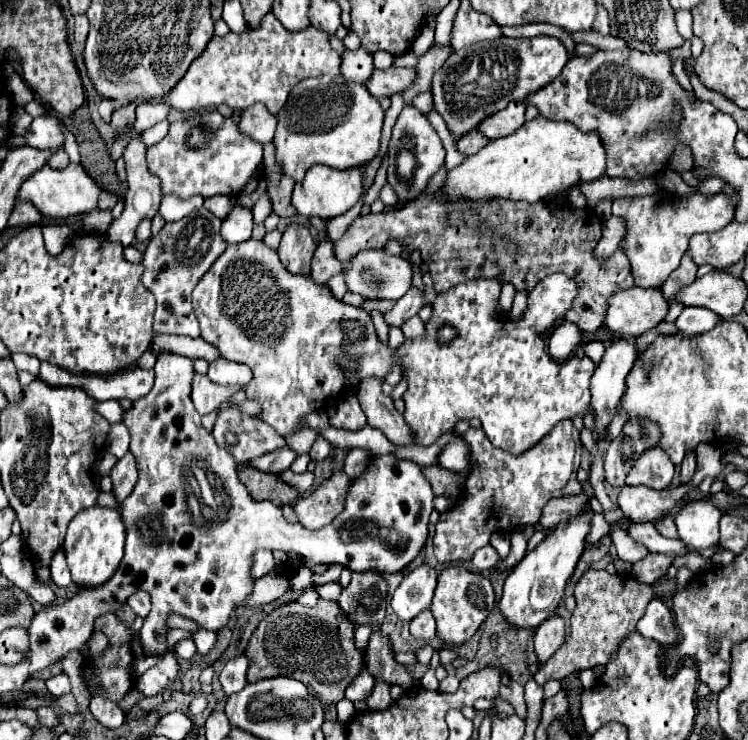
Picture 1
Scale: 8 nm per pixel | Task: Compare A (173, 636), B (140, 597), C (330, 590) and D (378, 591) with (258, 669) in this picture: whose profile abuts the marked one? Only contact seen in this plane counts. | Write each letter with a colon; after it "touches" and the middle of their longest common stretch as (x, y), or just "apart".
A: apart
B: apart
C: touches (327, 600)
D: touches (345, 614)

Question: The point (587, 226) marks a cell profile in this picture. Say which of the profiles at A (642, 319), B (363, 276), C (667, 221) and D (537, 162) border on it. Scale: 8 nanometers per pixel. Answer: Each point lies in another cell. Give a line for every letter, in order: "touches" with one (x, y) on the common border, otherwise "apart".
A: touches (610, 296)
B: touches (362, 250)
C: touches (629, 264)
D: touches (486, 201)

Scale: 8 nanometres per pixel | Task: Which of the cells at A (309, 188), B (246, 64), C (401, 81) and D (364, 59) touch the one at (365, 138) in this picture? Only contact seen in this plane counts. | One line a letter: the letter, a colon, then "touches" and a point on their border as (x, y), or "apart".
A: touches (328, 167)
B: touches (303, 79)
C: touches (371, 93)
D: touches (353, 79)

